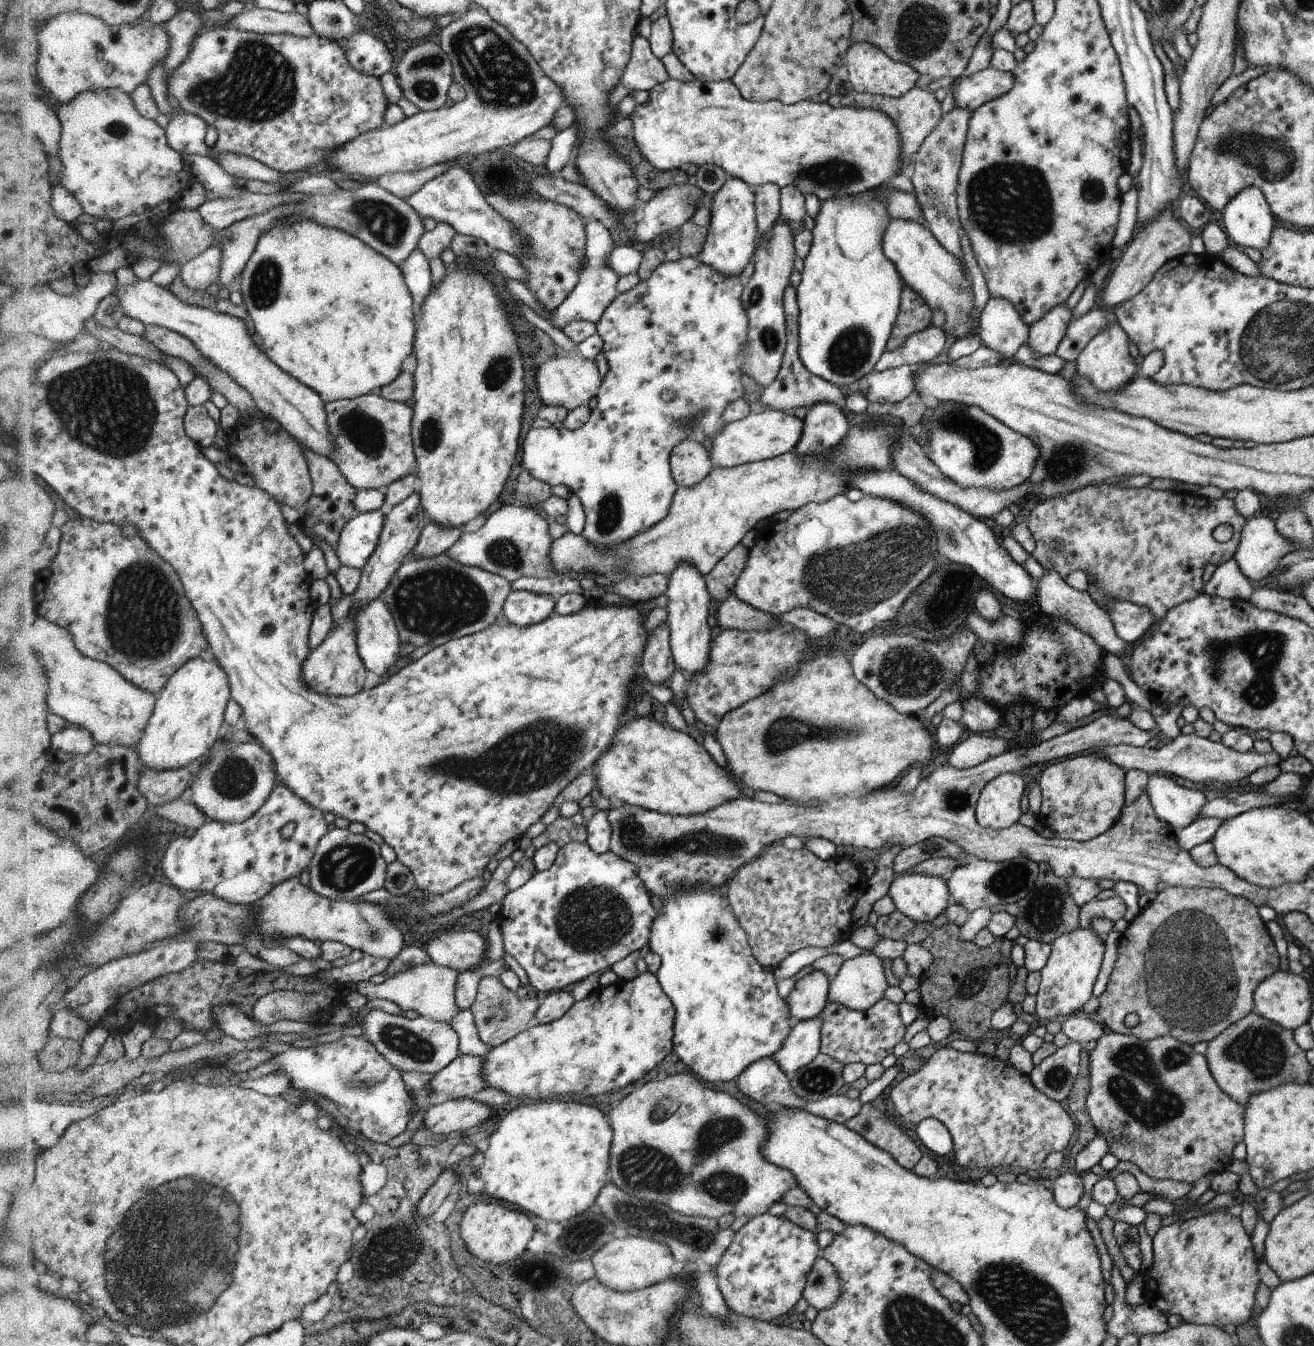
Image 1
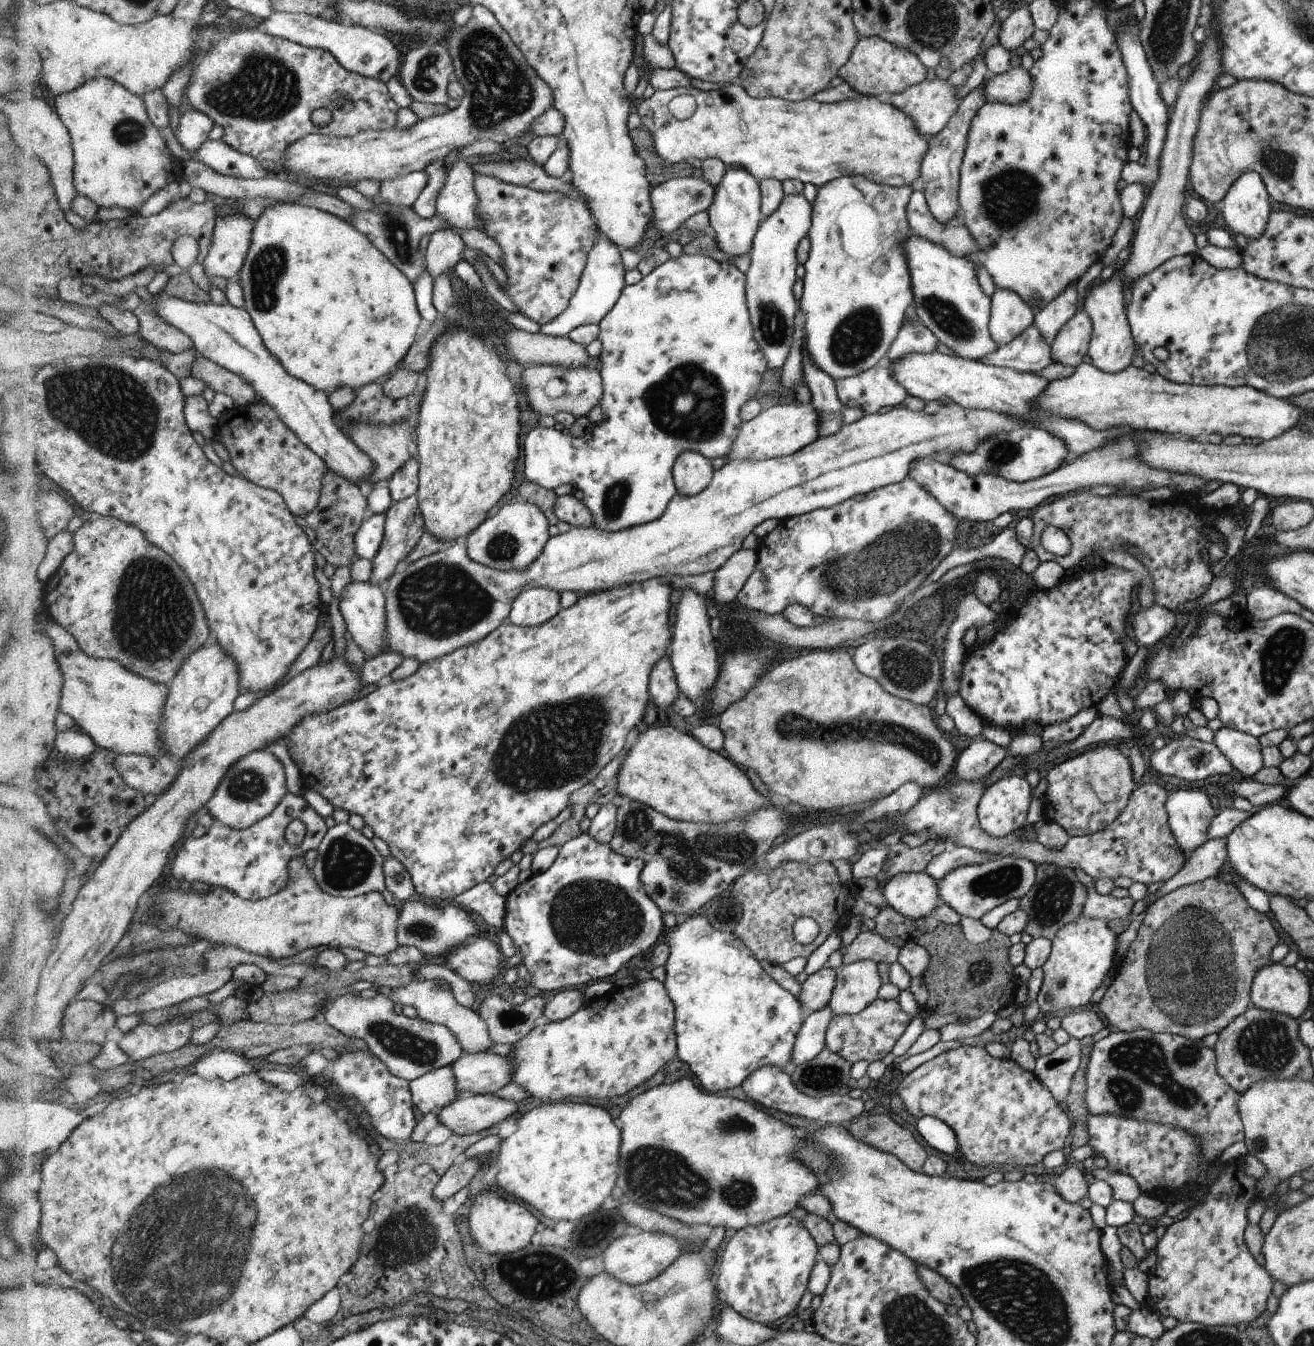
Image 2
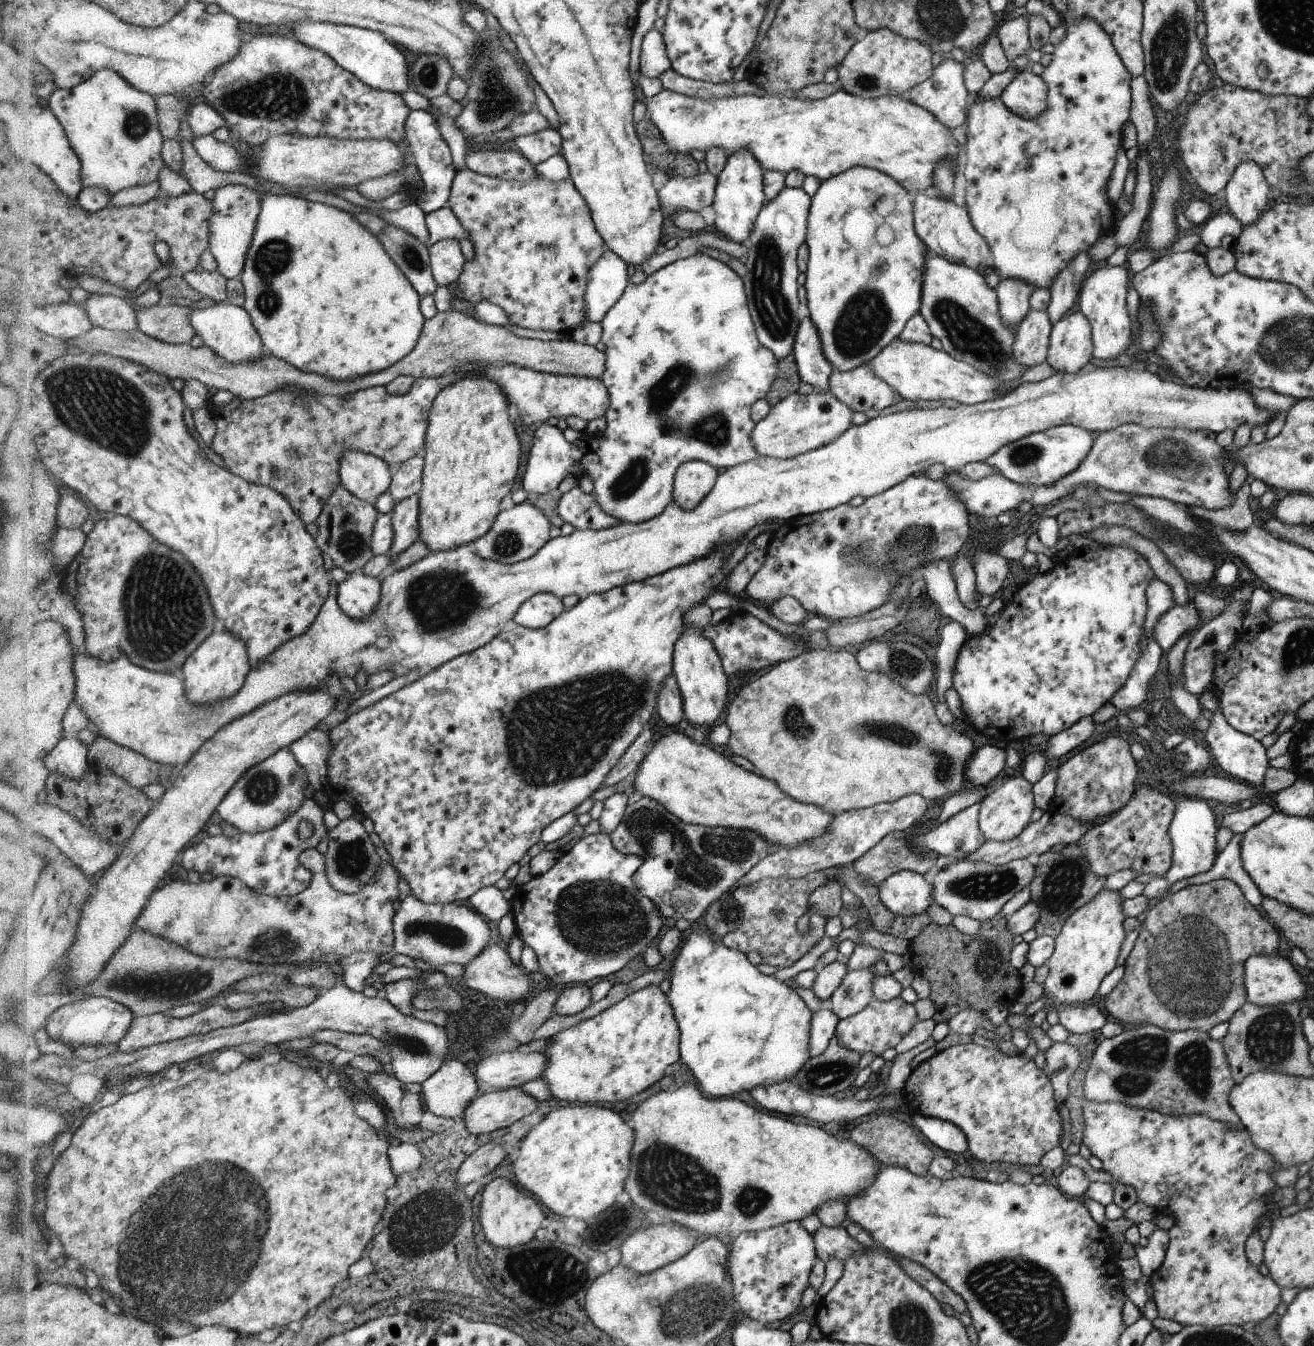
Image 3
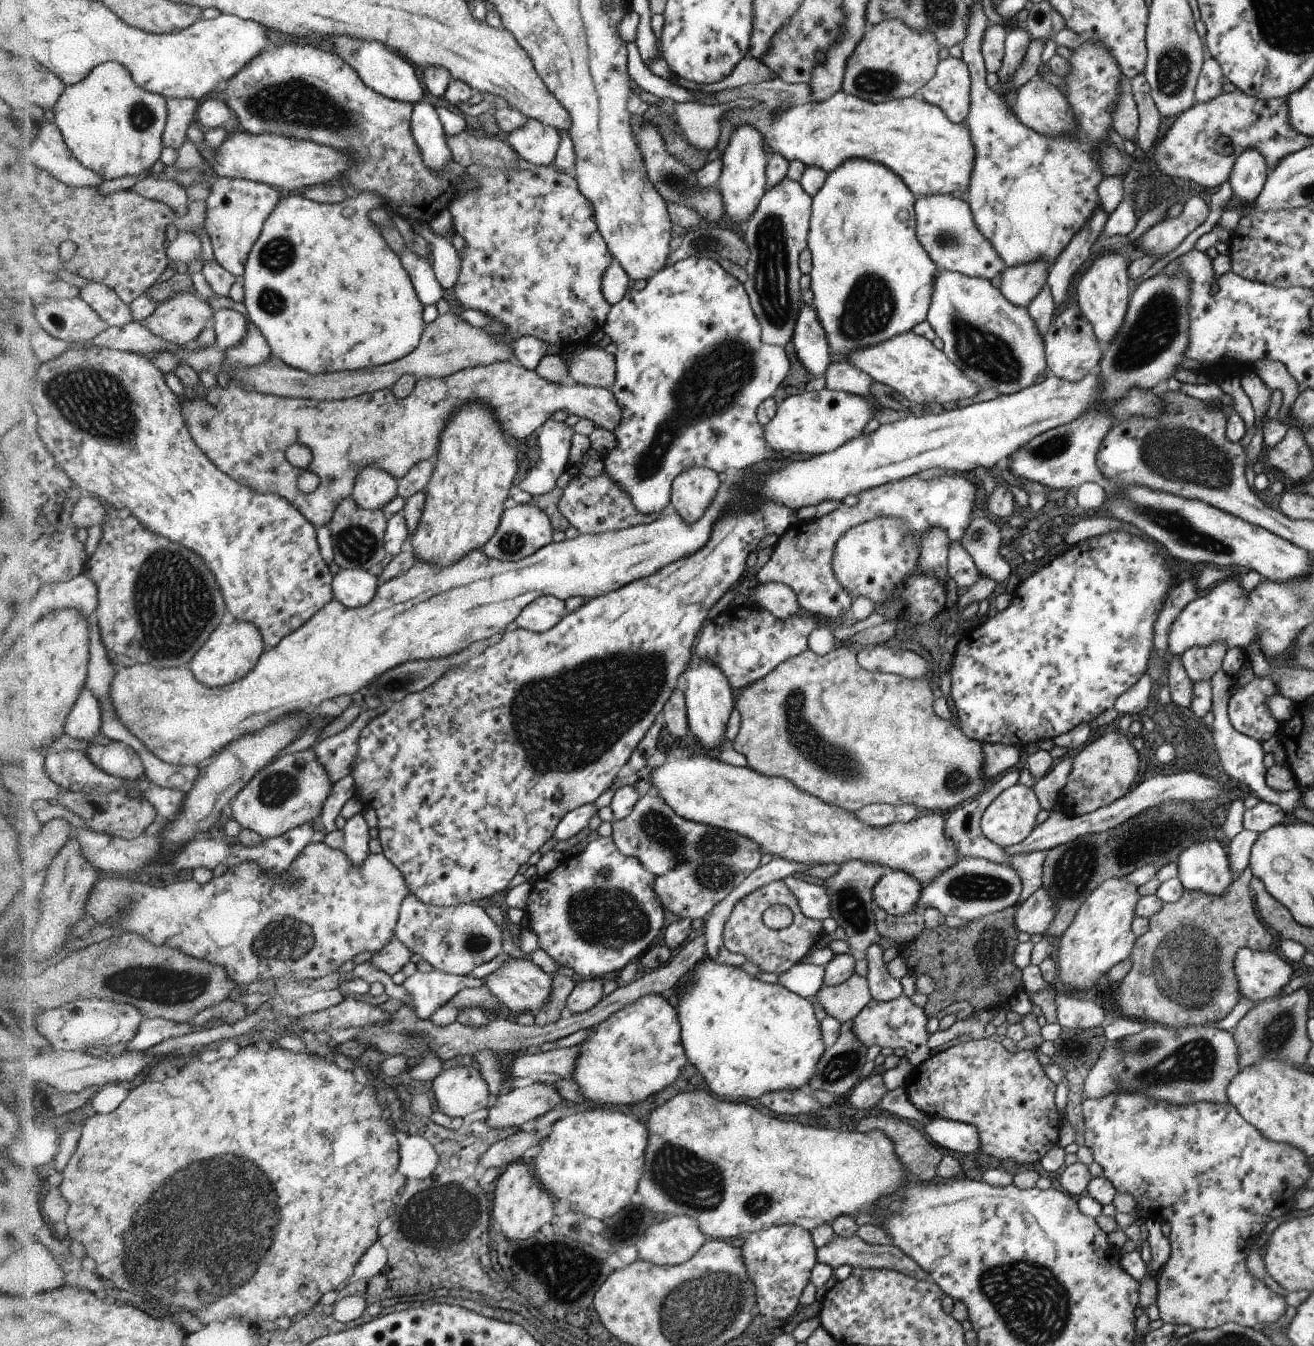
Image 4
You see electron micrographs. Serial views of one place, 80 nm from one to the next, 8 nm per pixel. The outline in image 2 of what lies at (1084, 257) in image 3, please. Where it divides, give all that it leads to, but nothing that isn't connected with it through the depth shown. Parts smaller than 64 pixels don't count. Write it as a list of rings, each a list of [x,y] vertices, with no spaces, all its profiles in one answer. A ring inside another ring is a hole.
[[[1074,281],[1073,285],[1064,290],[1064,293],[1046,303],[1035,315],[1033,322],[1036,323],[1040,334],[1050,346],[1060,327],[1064,326],[1078,310],[1080,297],[1076,286],[1078,286],[1078,281]]]

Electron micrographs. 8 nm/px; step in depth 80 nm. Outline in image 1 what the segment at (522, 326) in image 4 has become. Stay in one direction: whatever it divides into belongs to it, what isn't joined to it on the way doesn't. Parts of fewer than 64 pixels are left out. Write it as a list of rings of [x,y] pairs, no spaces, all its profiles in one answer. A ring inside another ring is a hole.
[[[487,191],[486,202],[504,219],[516,228],[515,233],[523,238],[525,255],[516,255],[525,269],[527,277],[519,285],[528,290],[545,311],[553,311],[568,298],[579,281],[579,274],[585,260],[587,234],[582,216],[572,207],[552,202],[542,197],[501,195],[498,191]]]

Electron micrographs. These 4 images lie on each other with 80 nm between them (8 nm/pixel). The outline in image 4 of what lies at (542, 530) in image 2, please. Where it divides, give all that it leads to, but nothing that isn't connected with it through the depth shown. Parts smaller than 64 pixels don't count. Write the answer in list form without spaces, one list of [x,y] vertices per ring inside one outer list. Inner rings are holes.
[[[532,502],[513,503],[510,508],[505,510],[505,516],[501,518],[497,532],[480,550],[485,551],[490,558],[501,561],[519,561],[552,543],[552,534],[552,525],[550,525],[550,520],[544,511]]]

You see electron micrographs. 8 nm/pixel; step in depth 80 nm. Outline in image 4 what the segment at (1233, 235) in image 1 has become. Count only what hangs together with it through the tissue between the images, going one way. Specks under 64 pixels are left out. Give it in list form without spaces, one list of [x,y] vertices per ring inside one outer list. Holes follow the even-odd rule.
[[[1252,147],[1242,151],[1236,157],[1229,176],[1233,197],[1238,197],[1245,205],[1251,205],[1261,193],[1269,169],[1258,149]]]

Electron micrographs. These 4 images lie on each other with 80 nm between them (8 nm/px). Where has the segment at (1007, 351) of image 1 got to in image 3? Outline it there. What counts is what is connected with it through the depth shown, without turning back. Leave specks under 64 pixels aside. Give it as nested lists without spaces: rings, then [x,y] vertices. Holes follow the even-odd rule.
[[[1009,278],[1002,279],[995,288],[1003,321],[1007,325],[1018,325],[1023,322],[1030,308],[1030,296],[1037,288],[1026,281]]]

